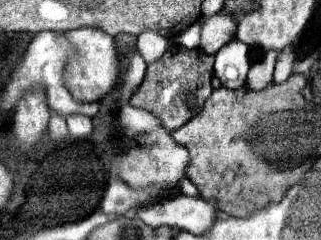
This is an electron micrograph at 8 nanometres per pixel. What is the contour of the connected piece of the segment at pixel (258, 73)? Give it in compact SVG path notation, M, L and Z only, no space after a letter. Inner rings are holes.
M267 51L267 55L261 61L253 63L247 75L247 87L259 91L259 89L265 89L269 83L273 83L275 59L277 59L277 51Z

